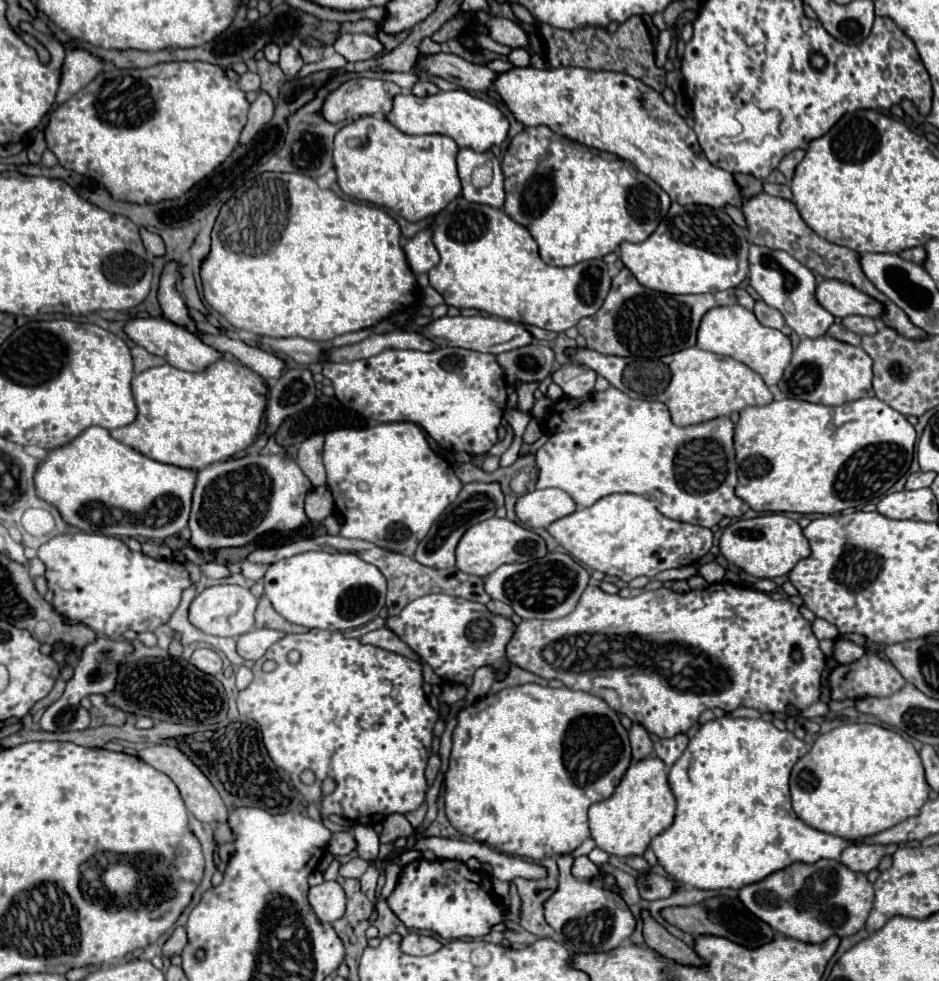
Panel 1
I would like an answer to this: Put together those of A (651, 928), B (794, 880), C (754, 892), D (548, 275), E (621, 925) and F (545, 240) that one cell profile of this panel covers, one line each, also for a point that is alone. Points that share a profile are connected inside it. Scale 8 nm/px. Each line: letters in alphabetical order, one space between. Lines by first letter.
A
B C
D
E
F

